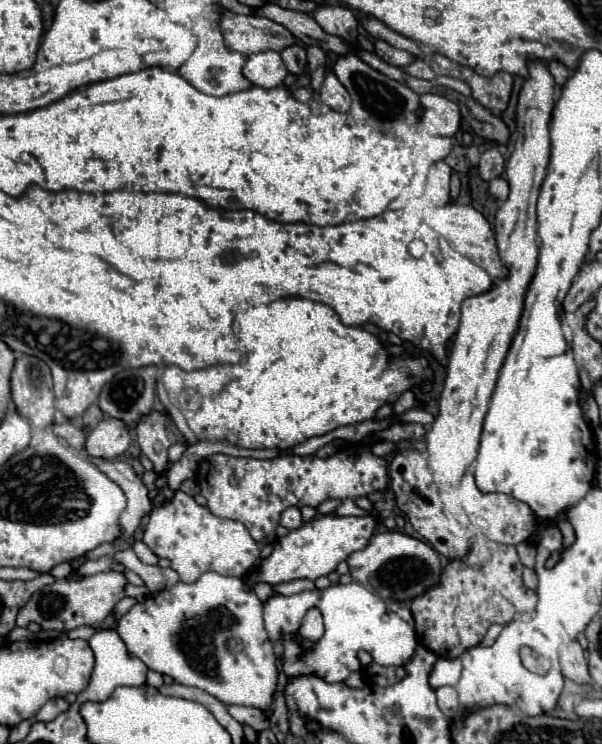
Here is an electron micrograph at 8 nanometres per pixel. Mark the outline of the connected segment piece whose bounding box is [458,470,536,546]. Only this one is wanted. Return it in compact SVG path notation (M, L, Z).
M466 470L466 474L462 476L460 484L458 484L458 498L464 506L464 512L468 514L470 522L474 526L478 526L490 540L500 542L500 544L520 544L526 542L530 538L530 534L536 530L534 526L534 512L520 500L508 496L508 494L498 494L498 492L490 492L484 494L482 490L478 490L478 486L474 484L474 474L470 470Z

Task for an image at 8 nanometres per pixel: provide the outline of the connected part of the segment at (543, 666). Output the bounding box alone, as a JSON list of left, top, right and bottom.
[520,646,550,672]

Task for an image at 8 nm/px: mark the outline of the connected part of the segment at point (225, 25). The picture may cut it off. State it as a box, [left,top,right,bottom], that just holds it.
[220,14,296,54]

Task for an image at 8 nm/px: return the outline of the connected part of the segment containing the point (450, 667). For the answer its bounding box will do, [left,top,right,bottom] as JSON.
[430,658,462,688]

